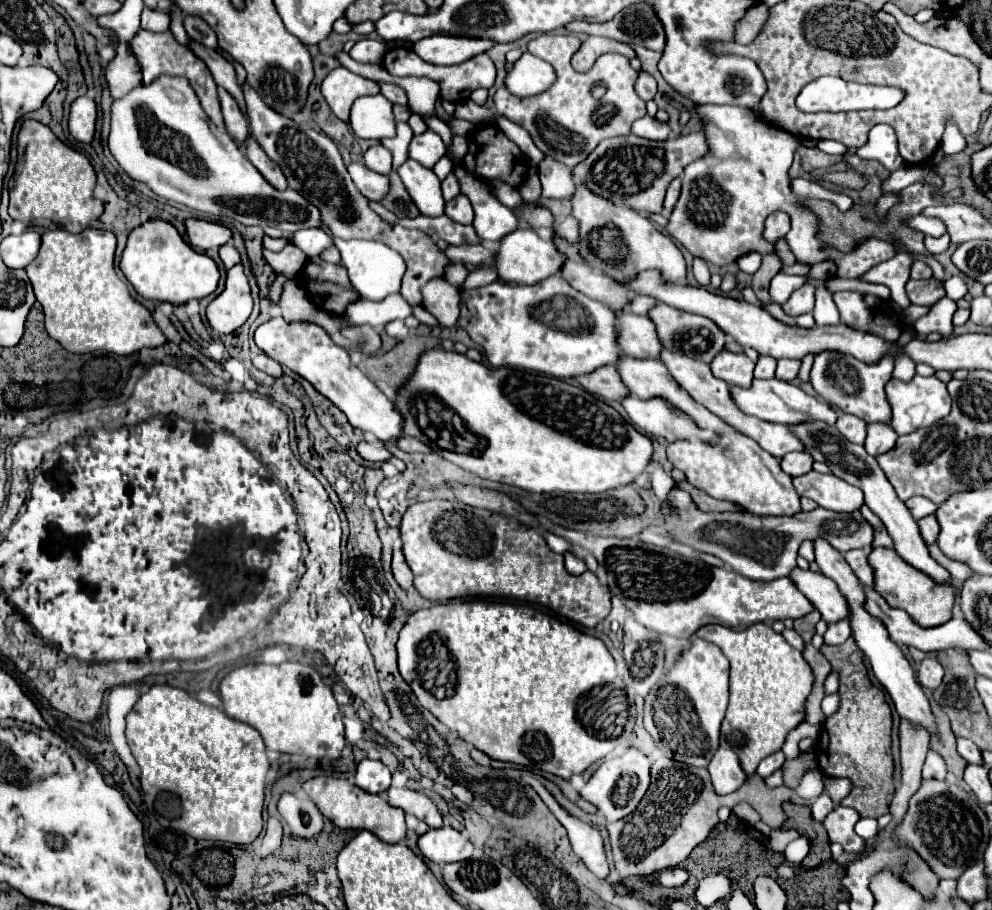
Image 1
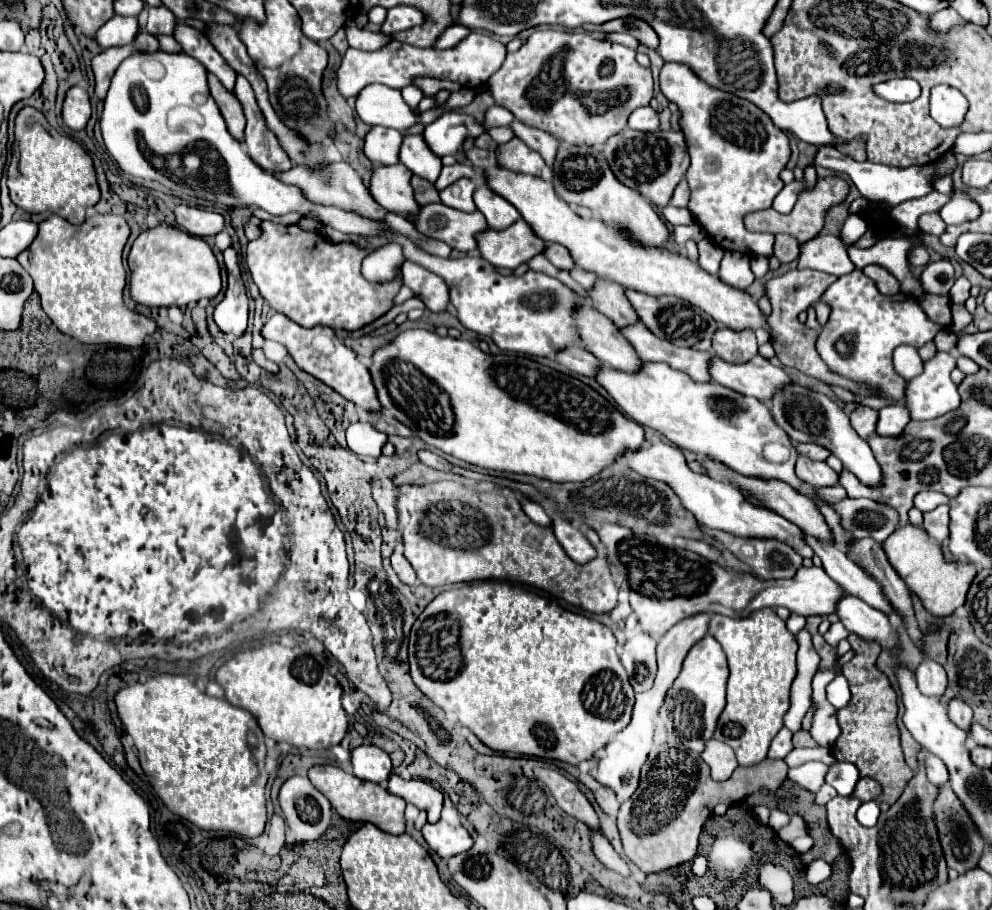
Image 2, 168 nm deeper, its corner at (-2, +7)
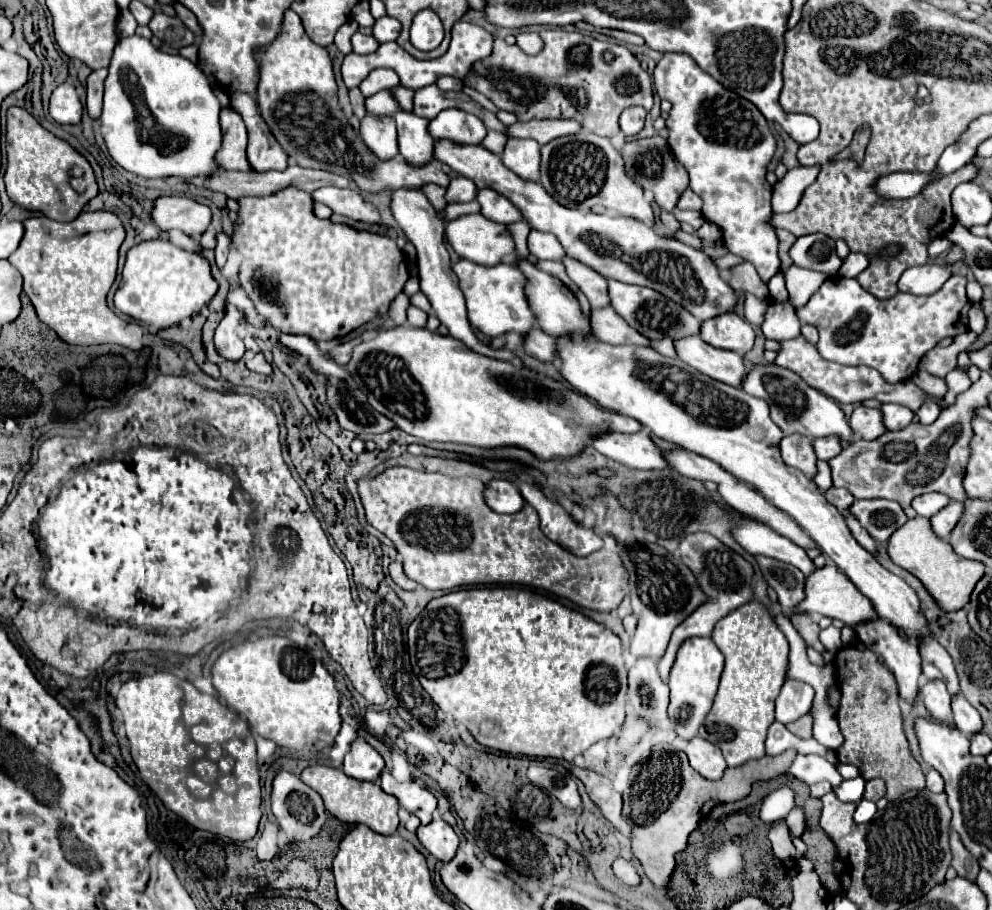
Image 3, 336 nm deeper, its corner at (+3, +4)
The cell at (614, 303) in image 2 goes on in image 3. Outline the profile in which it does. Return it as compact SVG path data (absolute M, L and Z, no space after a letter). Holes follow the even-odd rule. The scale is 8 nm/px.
M563 256L561 260L565 264L567 276L581 288L581 292L589 298L591 308L601 308L609 304L609 294L607 294L607 282L599 272L585 268L583 262L571 260L569 256Z

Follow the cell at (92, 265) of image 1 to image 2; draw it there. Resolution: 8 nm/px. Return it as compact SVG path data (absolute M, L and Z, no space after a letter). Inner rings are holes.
M50 215L40 223L40 231L32 245L20 253L20 265L34 279L34 289L40 295L44 313L66 335L82 343L120 343L128 347L140 347L146 335L156 331L156 323L136 311L130 311L124 303L126 271L122 267L122 249L128 241L130 229L120 215L92 215L82 225L72 225L58 215Z

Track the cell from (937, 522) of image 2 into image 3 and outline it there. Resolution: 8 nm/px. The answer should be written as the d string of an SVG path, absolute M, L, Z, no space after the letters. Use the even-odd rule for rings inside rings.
M951 500L943 510L939 510L935 516L931 516L931 528L939 538L949 538L951 530L959 522L959 518L965 512L965 502Z

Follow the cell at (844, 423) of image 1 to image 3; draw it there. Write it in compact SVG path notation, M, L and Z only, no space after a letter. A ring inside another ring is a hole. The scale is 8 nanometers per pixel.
M857 406L853 410L849 426L863 440L875 440L877 436L887 432L883 424L883 414L877 408L867 408L867 406Z

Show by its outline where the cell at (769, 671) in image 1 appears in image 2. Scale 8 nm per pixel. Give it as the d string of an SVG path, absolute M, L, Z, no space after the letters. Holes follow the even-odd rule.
M760 609L752 613L746 619L734 619L734 617L724 617L724 615L712 615L708 633L722 645L726 657L728 657L728 667L730 667L730 677L728 677L728 703L718 719L718 727L714 733L714 739L728 743L738 757L740 765L756 765L762 759L766 759L770 741L776 737L776 733L784 727L784 713L788 711L790 705L790 687L792 681L796 679L796 651L798 643L796 637L786 629L786 623L774 613L774 609Z

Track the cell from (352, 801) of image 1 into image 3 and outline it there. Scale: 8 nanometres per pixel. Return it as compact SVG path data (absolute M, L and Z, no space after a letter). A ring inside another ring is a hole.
M309 766L301 772L301 780L307 786L311 786L315 792L321 794L327 812L333 814L335 818L339 818L341 822L365 824L371 830L375 830L377 834L395 834L397 832L397 826L399 826L397 798L385 794L379 784L355 780L355 778L347 776L345 772L341 772L337 768L329 768L329 766Z

